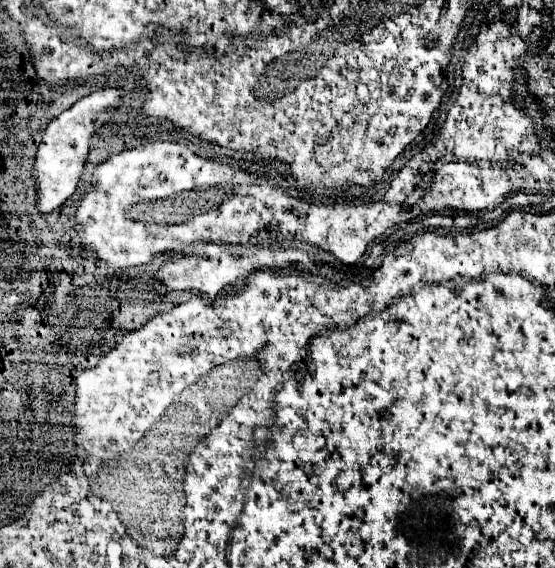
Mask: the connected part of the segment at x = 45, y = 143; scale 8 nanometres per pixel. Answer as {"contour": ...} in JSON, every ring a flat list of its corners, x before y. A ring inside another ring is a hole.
{"contour":[[116,88,98,90,98,92,78,100,74,106,64,110,60,116,56,116,46,126,46,130,42,134,42,142,36,152,36,162,32,168,32,180,36,182,36,190,38,190,36,208,40,214,48,214,48,212,56,210,58,206,64,204,64,200,68,200,74,194,76,184,84,170,84,162,88,158,90,138,94,136,96,130,100,130,104,126,106,120,110,120,112,108,108,108,108,106,114,100,118,100,120,94,122,94,122,90,116,90]]}

